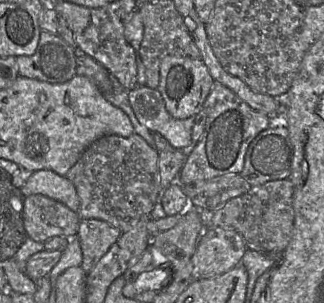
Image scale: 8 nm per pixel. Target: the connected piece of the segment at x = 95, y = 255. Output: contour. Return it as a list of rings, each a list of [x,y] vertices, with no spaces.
[[[80,219],[77,237],[82,250],[81,267],[87,275],[118,240],[121,231],[99,219]]]

